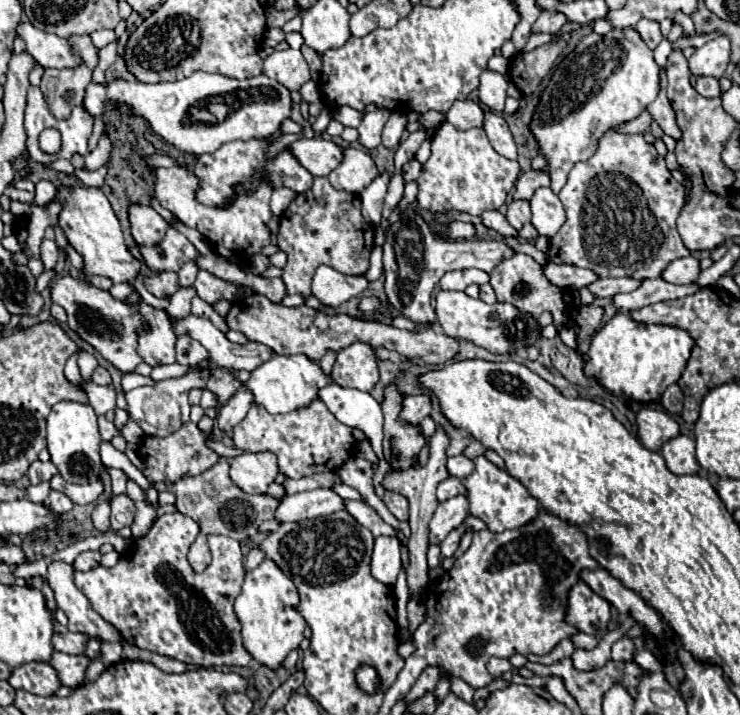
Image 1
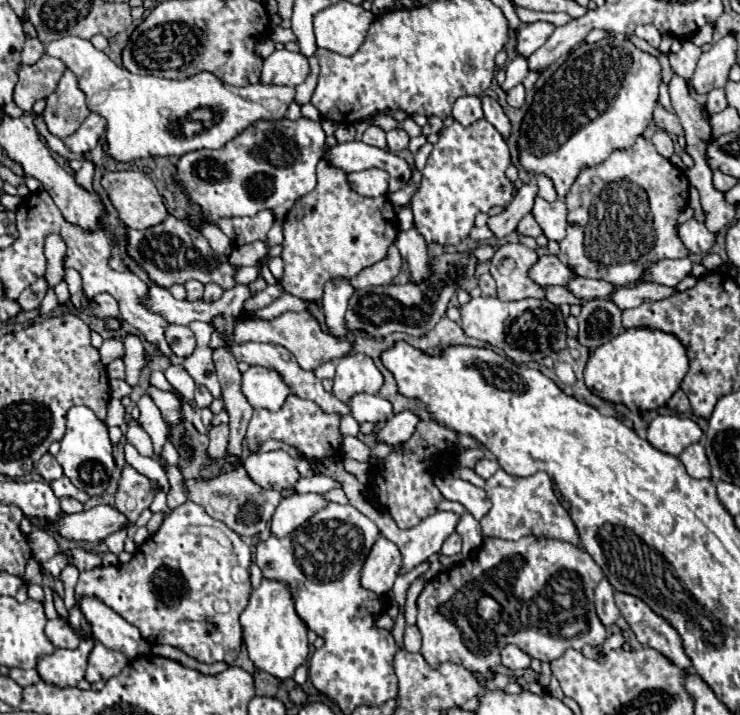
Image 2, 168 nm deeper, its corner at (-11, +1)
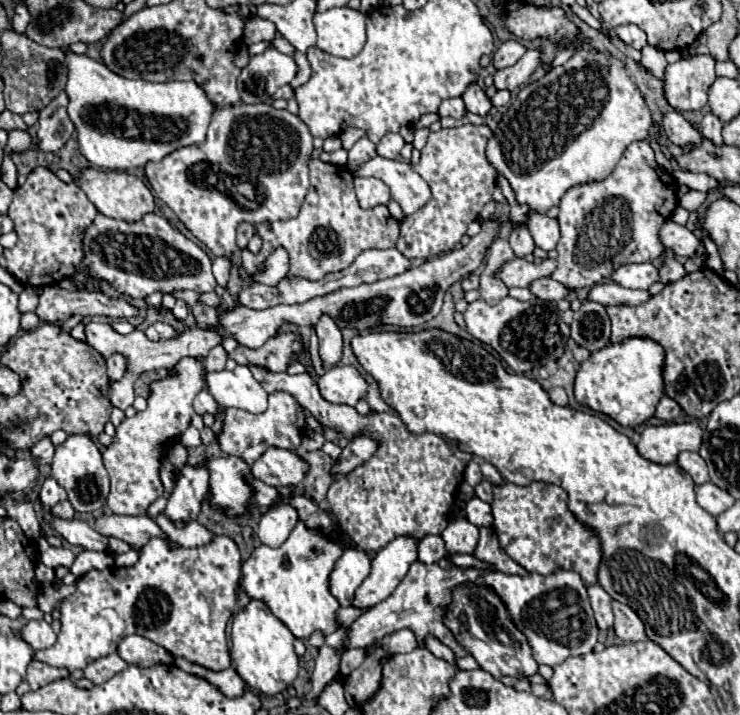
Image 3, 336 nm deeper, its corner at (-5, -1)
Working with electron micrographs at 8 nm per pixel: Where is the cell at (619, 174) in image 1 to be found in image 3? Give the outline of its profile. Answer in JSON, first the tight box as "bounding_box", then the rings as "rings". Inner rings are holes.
{"bounding_box":[550,140,678,290],"rings":[[[646,140],[632,142],[626,152],[622,154],[620,162],[612,170],[612,174],[600,182],[588,182],[572,186],[560,200],[560,242],[556,246],[556,260],[558,268],[550,278],[556,282],[562,282],[564,286],[578,290],[578,288],[590,288],[594,284],[604,282],[610,272],[614,272],[618,266],[624,266],[626,262],[652,262],[658,256],[664,254],[664,244],[660,240],[660,228],[662,224],[672,216],[674,208],[678,206],[678,182],[656,164],[654,152]]]}

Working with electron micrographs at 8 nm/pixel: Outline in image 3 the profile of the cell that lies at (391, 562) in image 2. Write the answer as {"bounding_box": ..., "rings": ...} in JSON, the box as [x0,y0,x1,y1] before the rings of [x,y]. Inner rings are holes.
{"bounding_box":[330,548,372,606],"rings":[[[348,548],[346,554],[342,554],[334,574],[330,574],[330,592],[342,606],[350,606],[354,602],[354,592],[368,578],[370,564],[372,556],[364,550]]]}

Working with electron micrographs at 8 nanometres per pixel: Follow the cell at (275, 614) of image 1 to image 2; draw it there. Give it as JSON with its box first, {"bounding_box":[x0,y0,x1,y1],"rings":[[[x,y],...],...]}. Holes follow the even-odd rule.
{"bounding_box":[240,580,308,680],"rings":[[[262,580],[262,584],[252,592],[250,604],[240,614],[242,640],[248,650],[248,658],[258,670],[272,674],[274,678],[286,680],[294,676],[294,670],[308,660],[308,638],[306,624],[294,610],[294,600],[290,590],[276,580]]]}

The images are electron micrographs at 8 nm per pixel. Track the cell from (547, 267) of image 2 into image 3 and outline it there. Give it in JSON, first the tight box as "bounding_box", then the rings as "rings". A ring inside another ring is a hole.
{"bounding_box":[500,258,556,288],"rings":[[[514,258],[514,262],[506,262],[506,266],[502,266],[500,278],[504,280],[508,288],[510,286],[530,286],[538,278],[552,276],[554,270],[556,270],[556,260],[550,260],[550,258],[536,260],[536,262]]]}

